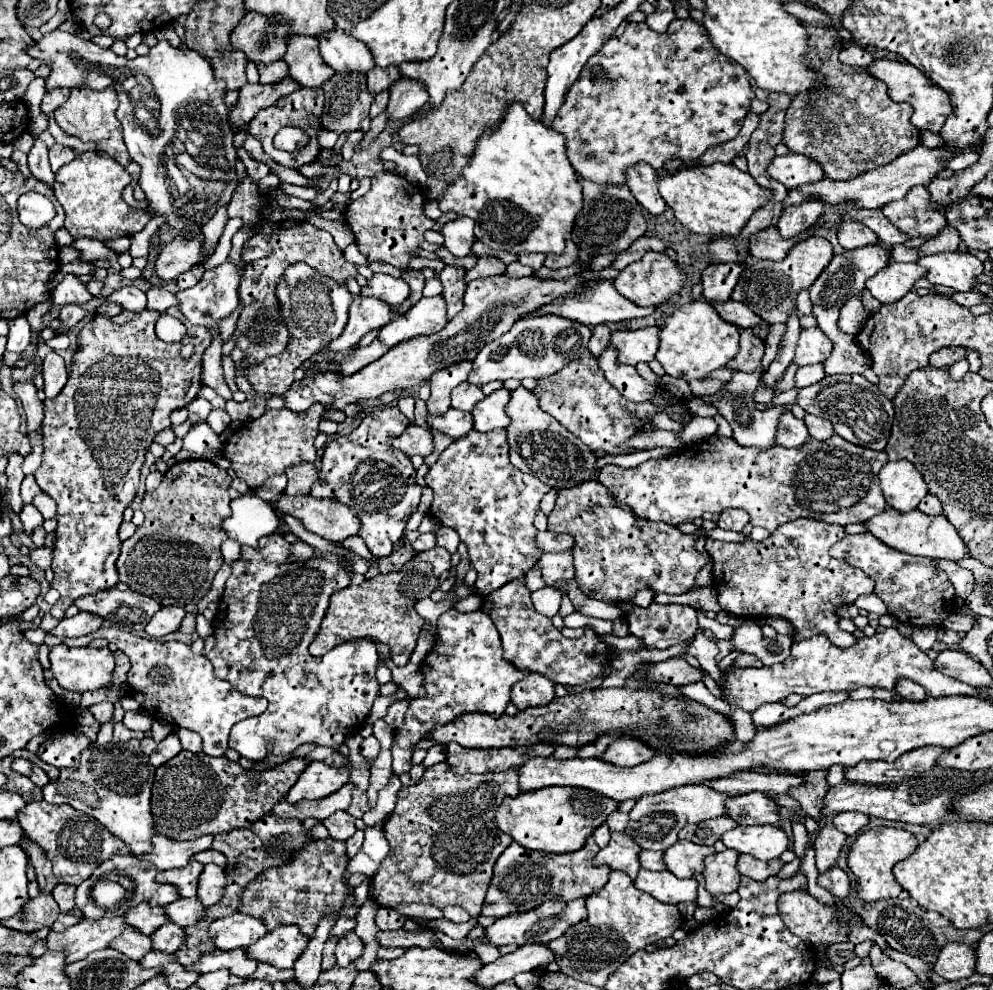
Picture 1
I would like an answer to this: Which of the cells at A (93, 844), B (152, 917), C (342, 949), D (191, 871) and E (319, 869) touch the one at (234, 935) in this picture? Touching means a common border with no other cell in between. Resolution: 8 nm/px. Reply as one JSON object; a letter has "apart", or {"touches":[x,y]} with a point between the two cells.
{"A":"apart","B":"apart","C":"apart","D":"apart","E":{"touches":[255,918]}}

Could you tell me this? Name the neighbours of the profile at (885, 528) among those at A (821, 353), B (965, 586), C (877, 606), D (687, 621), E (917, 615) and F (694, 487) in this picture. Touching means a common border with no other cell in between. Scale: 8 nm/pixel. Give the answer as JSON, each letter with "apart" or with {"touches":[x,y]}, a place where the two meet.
{"A":"apart","B":{"touches":[946,559]},"C":"apart","D":"apart","E":{"touches":[898,550]},"F":{"touches":[873,515]}}

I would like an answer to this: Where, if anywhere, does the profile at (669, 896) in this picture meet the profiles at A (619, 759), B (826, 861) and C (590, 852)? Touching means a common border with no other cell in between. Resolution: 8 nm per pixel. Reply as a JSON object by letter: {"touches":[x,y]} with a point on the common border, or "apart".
{"A":"apart","B":"apart","C":"apart"}

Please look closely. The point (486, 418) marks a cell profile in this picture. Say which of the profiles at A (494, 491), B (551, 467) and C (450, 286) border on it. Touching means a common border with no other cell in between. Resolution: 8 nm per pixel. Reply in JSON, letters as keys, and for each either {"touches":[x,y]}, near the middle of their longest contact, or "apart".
{"A":{"touches":[488,430]},"B":{"touches":[505,411]},"C":"apart"}

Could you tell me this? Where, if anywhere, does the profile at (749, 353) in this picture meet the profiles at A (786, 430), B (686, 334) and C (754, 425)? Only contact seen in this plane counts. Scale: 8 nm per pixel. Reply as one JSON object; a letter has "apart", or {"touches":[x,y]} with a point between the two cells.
{"A":"apart","B":{"touches":[737,349]},"C":{"touches":[748,371]}}

